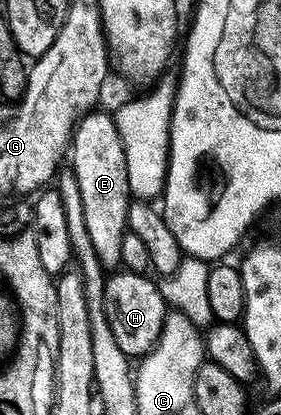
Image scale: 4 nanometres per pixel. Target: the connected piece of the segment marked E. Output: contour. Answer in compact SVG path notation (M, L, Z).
M89 112L90 150L80 146L80 160L88 160L88 170L72 166L75 179L79 184L80 200L83 201L84 222L88 236L91 237L95 256L103 267L117 267L122 261L120 244L122 237L128 233L127 218L132 201L130 191L130 169L126 161L126 149L122 137L118 135L117 126L109 113Z

